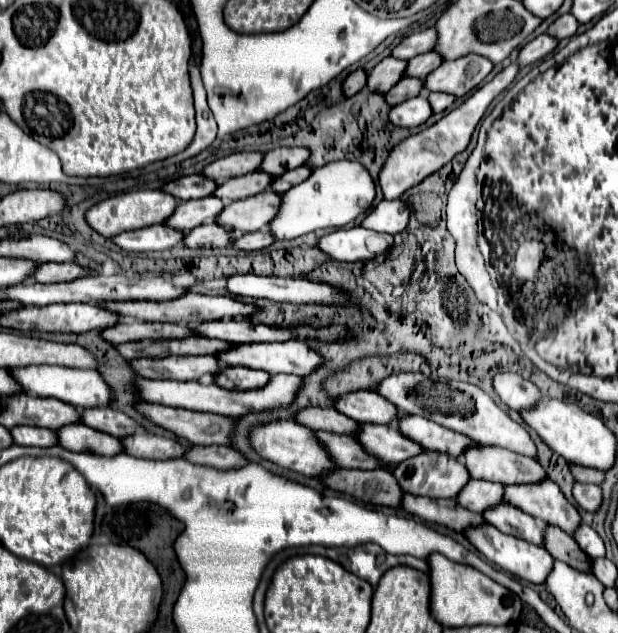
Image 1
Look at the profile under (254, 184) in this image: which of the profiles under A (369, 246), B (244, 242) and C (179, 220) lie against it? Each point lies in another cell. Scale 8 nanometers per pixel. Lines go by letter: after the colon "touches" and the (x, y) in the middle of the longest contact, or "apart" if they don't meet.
A: apart
B: apart
C: touches (219, 198)

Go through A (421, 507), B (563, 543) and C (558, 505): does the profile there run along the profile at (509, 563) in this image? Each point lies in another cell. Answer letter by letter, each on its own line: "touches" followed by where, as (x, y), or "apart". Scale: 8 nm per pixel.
A: touches (472, 525)
B: touches (548, 552)
C: apart

